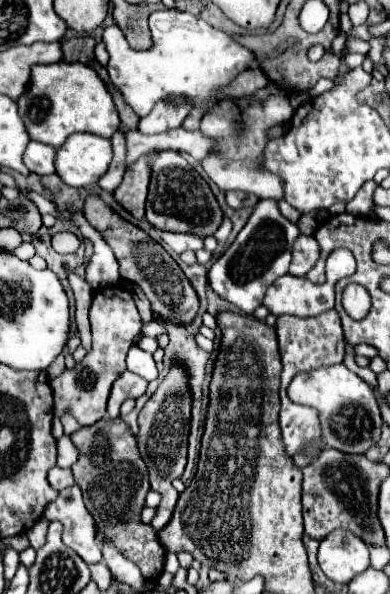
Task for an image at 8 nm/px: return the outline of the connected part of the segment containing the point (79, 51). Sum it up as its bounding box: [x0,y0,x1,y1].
[62,36,108,78]

